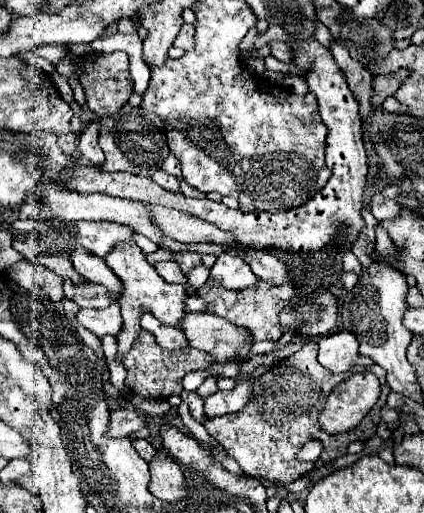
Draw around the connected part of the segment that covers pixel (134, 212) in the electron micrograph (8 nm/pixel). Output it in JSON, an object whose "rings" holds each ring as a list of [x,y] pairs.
{"rings":[[[37,183],[35,191],[41,195],[43,203],[53,209],[53,217],[59,221],[65,221],[65,223],[69,221],[113,221],[113,223],[133,227],[135,233],[149,237],[157,245],[161,245],[165,239],[163,231],[159,231],[159,227],[151,221],[151,211],[145,203],[109,197],[103,193],[71,193],[71,191],[61,189],[59,185],[47,185],[47,183]]]}

